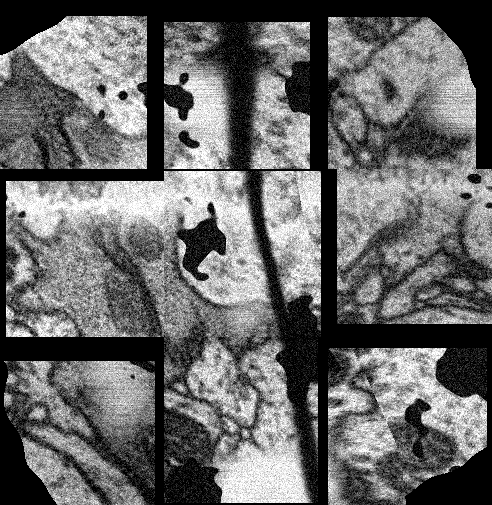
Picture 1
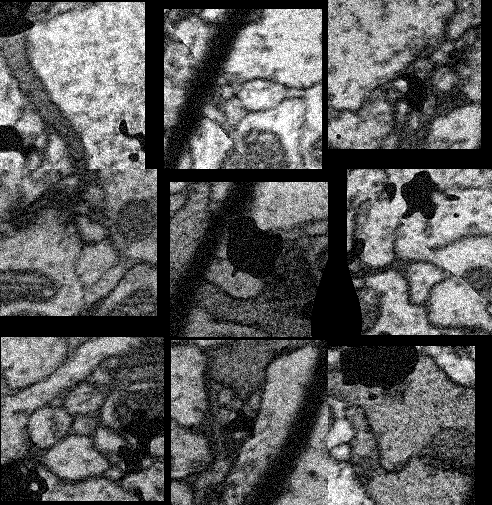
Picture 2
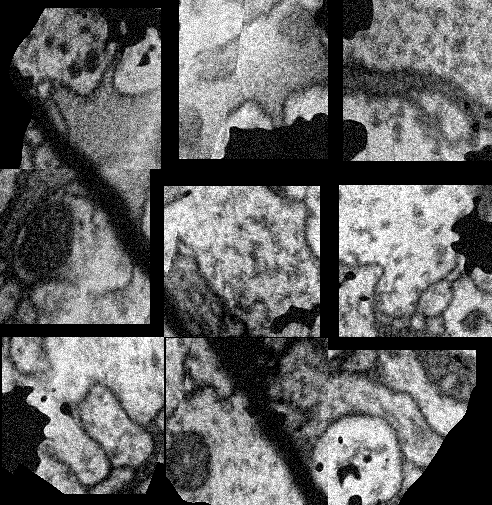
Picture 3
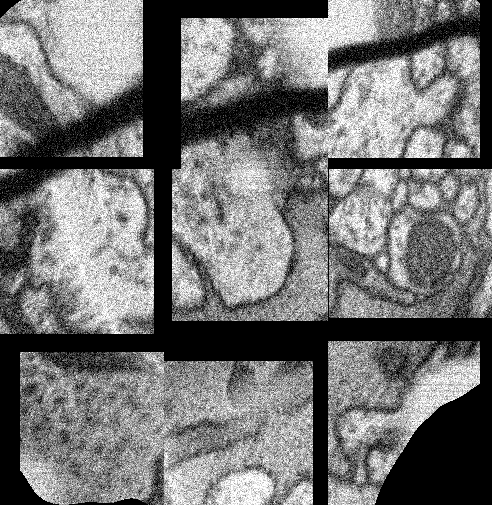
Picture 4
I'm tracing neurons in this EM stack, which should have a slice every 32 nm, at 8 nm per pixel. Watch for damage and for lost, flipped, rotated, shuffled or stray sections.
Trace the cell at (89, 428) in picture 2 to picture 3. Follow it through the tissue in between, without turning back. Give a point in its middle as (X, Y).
(26, 312)

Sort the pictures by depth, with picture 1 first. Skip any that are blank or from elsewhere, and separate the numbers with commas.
1, 3, 4, 2

